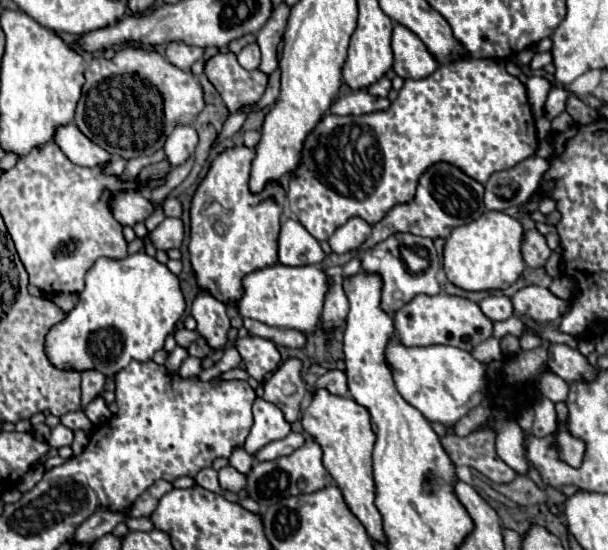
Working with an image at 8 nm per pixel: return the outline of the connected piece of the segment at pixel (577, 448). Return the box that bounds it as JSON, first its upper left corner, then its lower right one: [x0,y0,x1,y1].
[555,402,583,468]

